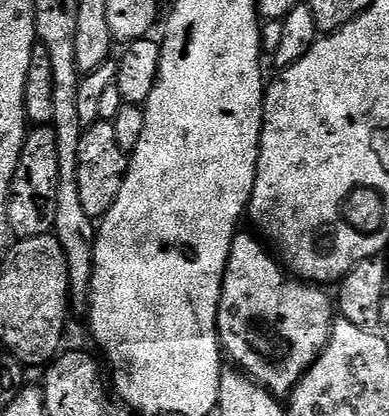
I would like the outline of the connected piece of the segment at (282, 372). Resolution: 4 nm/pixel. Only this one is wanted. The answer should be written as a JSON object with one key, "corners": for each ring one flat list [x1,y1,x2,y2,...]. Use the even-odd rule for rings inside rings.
{"corners":[[256,233,234,234,221,285,221,299,217,309,217,336,228,361,230,358,234,367,240,368,278,400,288,399,301,377,313,367,315,360,329,343,335,321,335,302,321,290,324,289,320,285,290,277]]}

